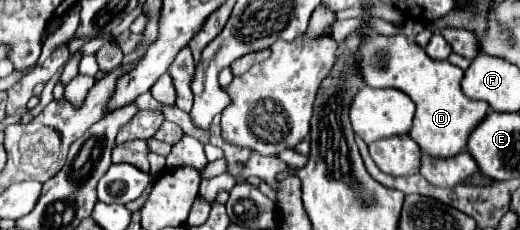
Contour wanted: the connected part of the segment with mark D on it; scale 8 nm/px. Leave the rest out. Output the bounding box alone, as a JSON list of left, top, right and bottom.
[355,35,489,157]

